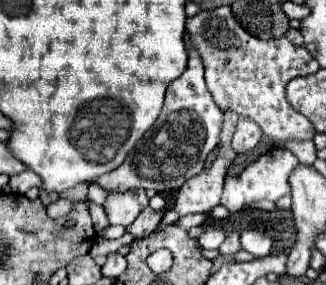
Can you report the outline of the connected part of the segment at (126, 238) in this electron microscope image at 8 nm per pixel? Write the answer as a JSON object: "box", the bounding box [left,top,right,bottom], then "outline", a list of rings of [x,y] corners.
{"box":[89,233,137,258],"outline":[[[126,233],[118,239],[104,239],[96,236],[89,254],[92,258],[96,258],[98,255],[108,256],[108,254],[116,252],[122,246],[130,245],[135,240],[137,238],[130,233]]]}

